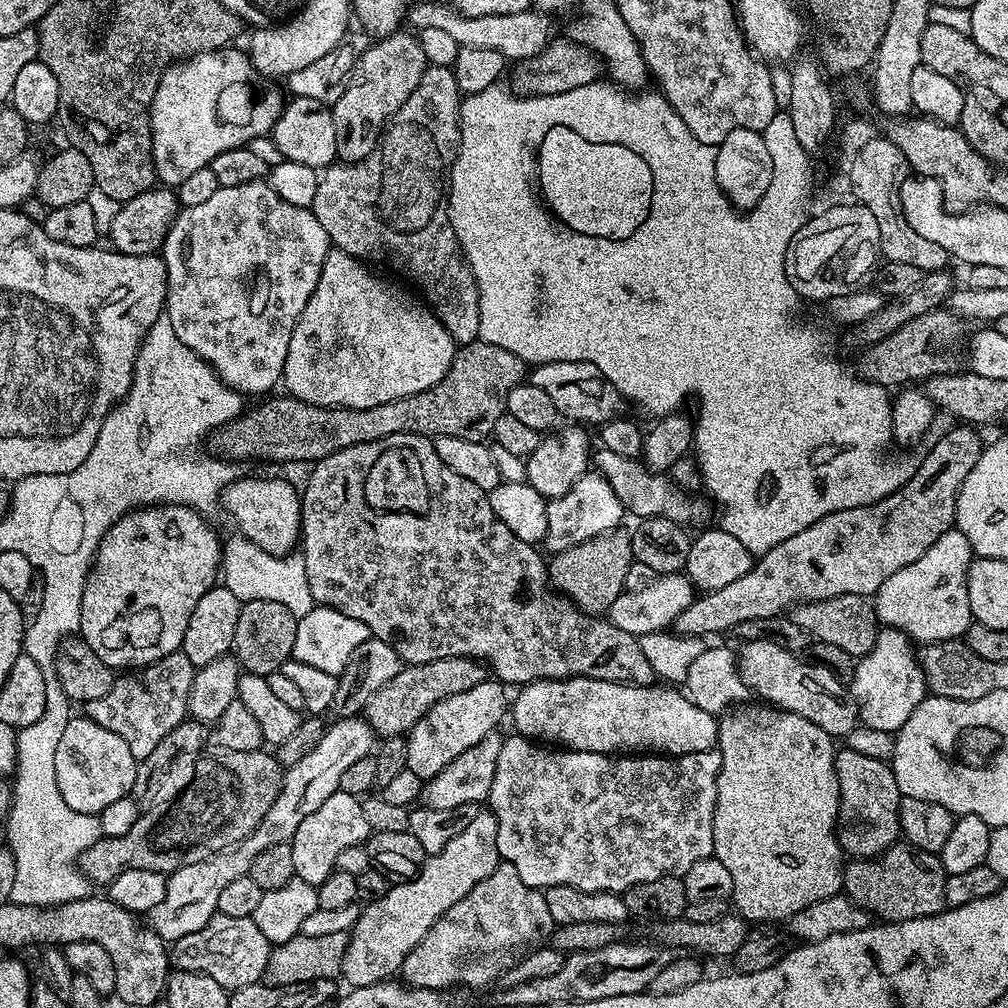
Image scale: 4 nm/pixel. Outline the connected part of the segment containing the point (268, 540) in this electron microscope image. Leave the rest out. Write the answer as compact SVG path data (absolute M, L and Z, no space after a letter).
M236 480L226 488L228 508L240 523L239 531L276 556L297 547L302 536L302 496L284 480Z

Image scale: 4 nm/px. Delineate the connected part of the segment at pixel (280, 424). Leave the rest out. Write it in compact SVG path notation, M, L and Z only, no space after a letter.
M473 342L463 345L457 351L456 356L452 359L452 365L450 370L444 377L442 377L436 385L432 388L426 389L424 392L419 392L413 396L407 396L404 400L395 400L394 402L386 402L382 406L370 406L369 408L323 408L317 404L305 404L303 402L296 402L288 404L284 408L284 412L278 412L276 410L270 410L268 408L256 408L252 412L252 416L249 414L241 415L239 418L232 421L231 424L225 425L218 434L220 436L220 446L226 452L227 457L233 458L237 456L240 460L308 460L307 462L315 462L326 458L330 454L334 454L338 450L343 448L349 448L350 446L358 446L359 444L365 444L366 442L374 442L375 440L381 440L382 438L390 438L391 436L398 435L402 432L412 432L416 436L427 436L429 438L435 438L437 436L466 436L471 437L473 434L480 434L476 432L486 432L486 434L493 431L493 425L496 422L496 417L501 415L505 411L506 401L509 399L509 392L512 388L516 387L525 379L526 376L526 364L521 360L519 356L510 354L510 350L502 350L498 346L493 344L486 344L483 342Z

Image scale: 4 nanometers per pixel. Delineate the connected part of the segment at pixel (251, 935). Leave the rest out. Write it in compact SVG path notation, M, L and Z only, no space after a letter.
M217 914L202 930L186 934L174 941L170 948L170 960L179 971L205 972L223 988L235 990L242 986L259 984L265 979L274 945L258 930L248 917L228 917Z

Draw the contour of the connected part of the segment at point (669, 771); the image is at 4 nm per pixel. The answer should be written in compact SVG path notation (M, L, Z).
M512 734L509 740L499 741L497 750L497 768L494 770L493 786L489 791L487 803L490 810L495 814L498 822L498 850L500 851L501 861L505 864L512 864L514 870L526 882L526 886L547 890L550 888L576 888L580 892L594 892L597 894L623 894L630 886L638 882L654 882L655 880L665 879L680 864L680 856L692 858L697 855L696 847L700 844L700 839L707 837L710 832L709 825L712 823L712 812L716 808L716 776L720 773L720 757L715 751L691 752L685 756L669 756L667 754L605 754L603 752L573 752L571 750L552 750L556 752L547 752L547 747L537 746L531 739L525 738L519 734Z

